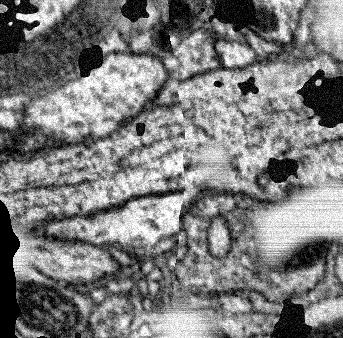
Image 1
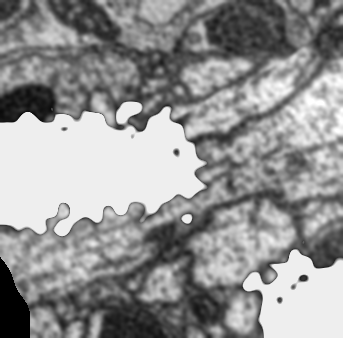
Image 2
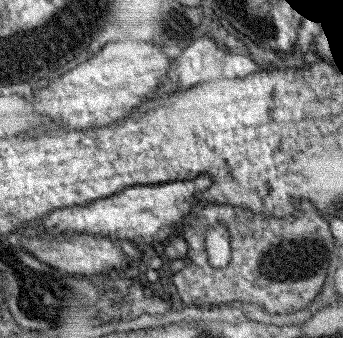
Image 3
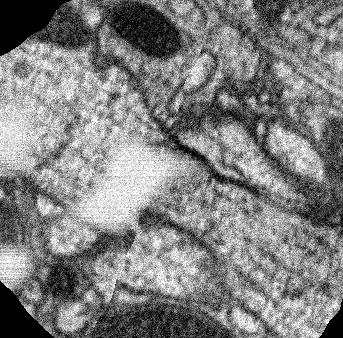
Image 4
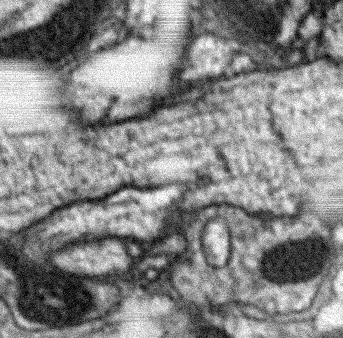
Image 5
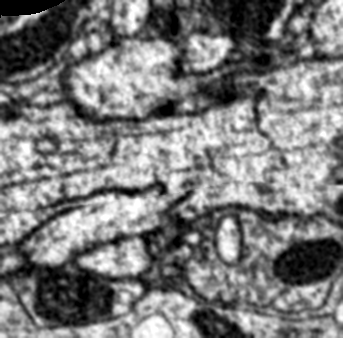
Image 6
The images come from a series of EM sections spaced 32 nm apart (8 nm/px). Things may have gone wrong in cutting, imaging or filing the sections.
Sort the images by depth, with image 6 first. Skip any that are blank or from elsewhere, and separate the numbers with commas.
6, 2, 5, 4, 3, 1

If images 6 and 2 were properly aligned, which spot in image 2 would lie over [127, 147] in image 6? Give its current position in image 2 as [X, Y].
[218, 178]

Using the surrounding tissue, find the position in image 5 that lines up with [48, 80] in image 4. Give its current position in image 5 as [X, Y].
[328, 155]

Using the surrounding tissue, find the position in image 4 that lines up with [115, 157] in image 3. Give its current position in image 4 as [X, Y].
[206, 205]

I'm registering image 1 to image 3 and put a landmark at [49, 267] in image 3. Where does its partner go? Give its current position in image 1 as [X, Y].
[49, 278]

